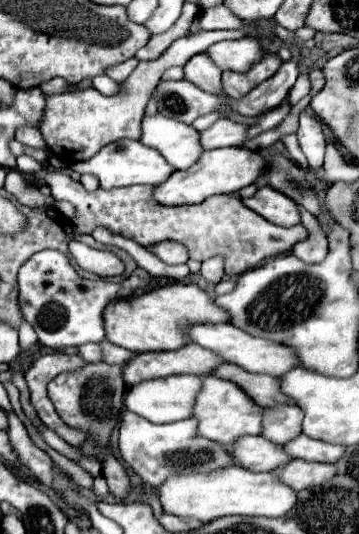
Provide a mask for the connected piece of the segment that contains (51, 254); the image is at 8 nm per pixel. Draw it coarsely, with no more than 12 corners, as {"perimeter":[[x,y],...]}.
{"perimeter":[[36,252],[18,304],[42,346],[104,340],[104,308],[152,282],[78,276],[66,254]]}

